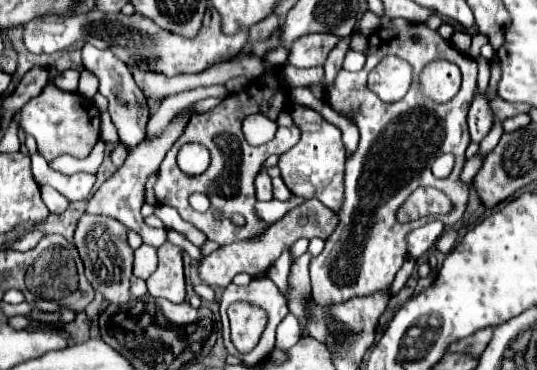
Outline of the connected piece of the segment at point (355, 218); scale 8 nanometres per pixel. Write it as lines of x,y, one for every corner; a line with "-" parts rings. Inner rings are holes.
397,17
391,19
387,31
387,37
383,37
379,29
369,35
367,61
361,71
349,73
341,69
335,83
327,87
327,101
335,109
339,109
341,113
353,111
361,139
357,151
347,159
345,203
339,211
339,227
327,239
323,253
310,261
311,295
315,307
331,307
349,301
351,297
363,297
389,289
407,257
405,235
413,229
409,225
397,223
395,211
409,197
409,193
417,189
417,185
445,189
455,205
449,215
439,217
445,225
455,225
457,221
461,221
467,207
471,185
461,181
461,171
465,165
465,149
471,143
467,131
467,111
477,91
477,65
471,57
465,57
425,23
409,23
407,19
-
413,35
419,35
419,41
413,41
-
385,55
397,55
405,59
413,65
415,71
409,93
405,95
405,99
395,103
381,101
367,87
369,71
-
435,59
447,59
455,63
463,75
459,95
443,105
431,105
431,101
427,101
427,97
419,93
419,73
427,63
-
443,153
455,155
455,169
449,177
437,179
431,173
431,165

